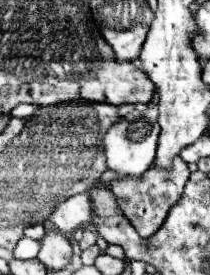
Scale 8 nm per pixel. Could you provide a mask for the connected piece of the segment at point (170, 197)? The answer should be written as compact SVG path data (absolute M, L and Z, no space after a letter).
M177 158L173 160L173 168L169 172L165 172L163 168L149 168L141 180L135 178L113 180L111 190L119 198L119 206L127 206L127 218L131 220L139 236L145 238L145 236L153 236L161 228L169 208L179 202L187 178L189 178L189 168L181 158Z

